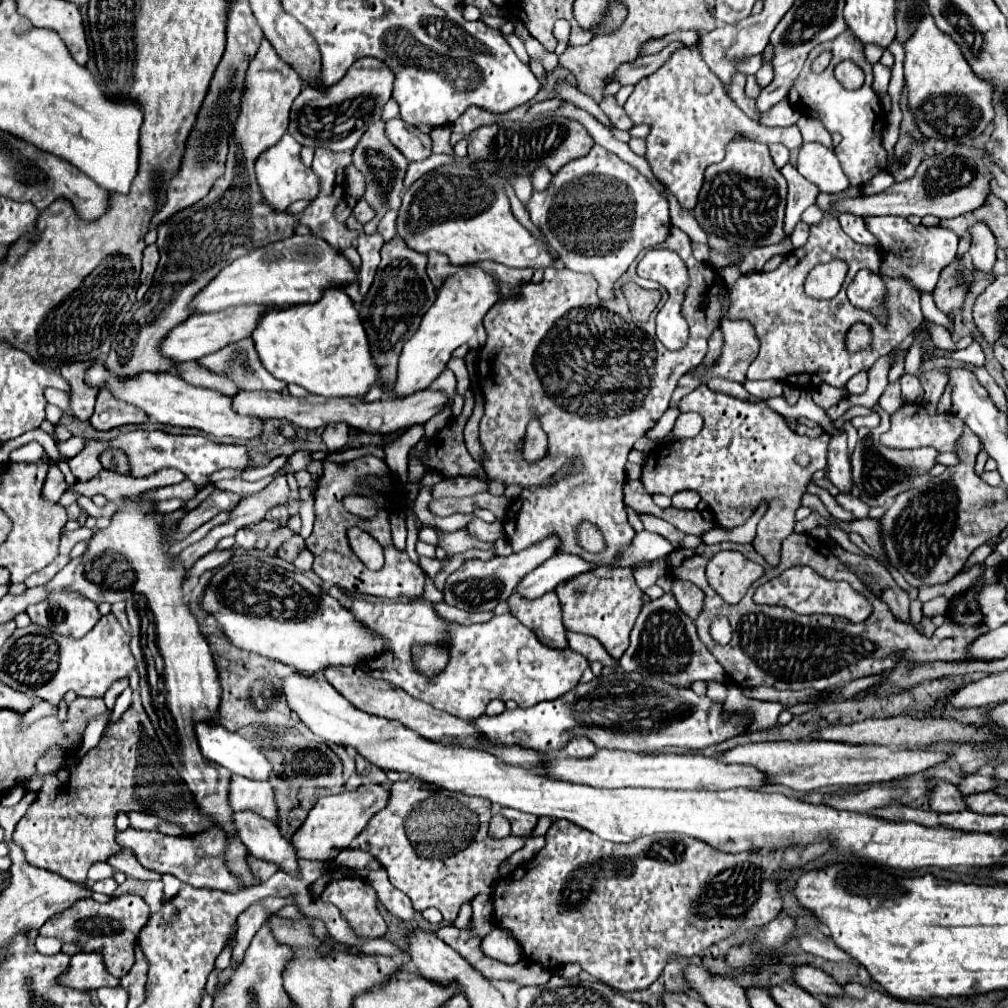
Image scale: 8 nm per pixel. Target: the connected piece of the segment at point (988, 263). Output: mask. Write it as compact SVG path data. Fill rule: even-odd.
M975 223L971 229L973 241L971 241L971 249L969 255L973 259L973 267L977 271L985 271L989 273L995 265L995 251L997 251L997 243L995 243L995 235L993 231L985 225L985 223Z

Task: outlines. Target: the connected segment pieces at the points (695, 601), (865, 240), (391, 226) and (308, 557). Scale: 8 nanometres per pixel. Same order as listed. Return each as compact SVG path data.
M673 579L671 585L673 585L673 595L675 595L679 607L691 619L695 619L701 613L701 607L703 607L703 591L697 589L697 587L693 587L687 581L677 581L677 579Z
M843 213L839 215L839 223L843 227L843 231L861 245L877 245L877 239L865 229L865 223L861 221L861 217L855 217L851 213Z
M391 211L391 213L385 213L385 217L379 223L377 231L385 237L385 241L389 241L395 235L395 219L397 219L397 211Z
M301 549L301 553L295 557L293 565L299 569L299 571L309 571L311 565L313 565L313 555L309 549Z

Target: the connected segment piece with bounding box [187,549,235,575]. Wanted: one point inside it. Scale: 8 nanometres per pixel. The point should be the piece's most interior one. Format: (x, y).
(215, 559)

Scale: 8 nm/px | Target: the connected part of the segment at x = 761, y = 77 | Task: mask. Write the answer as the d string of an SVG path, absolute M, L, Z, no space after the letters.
M765 63L765 65L755 73L755 79L757 79L757 83L759 83L761 89L767 87L767 85L773 81L773 69L771 69L771 65Z

